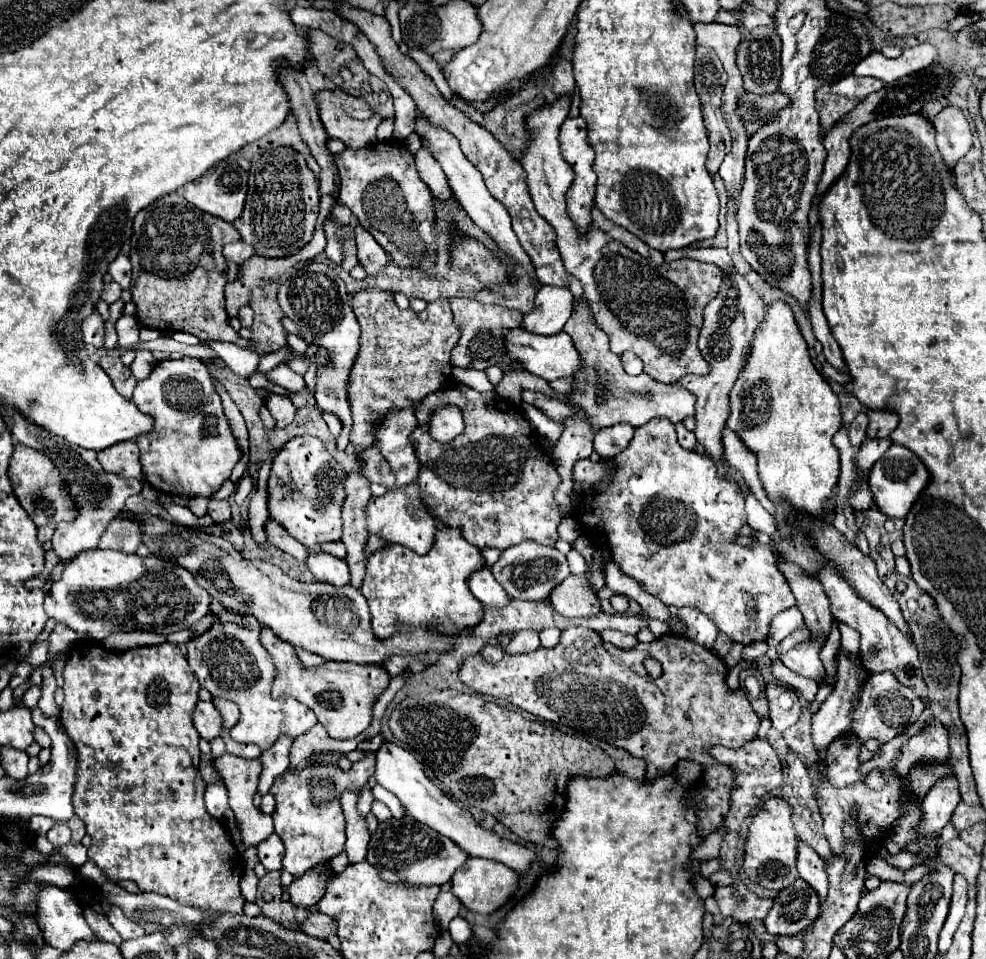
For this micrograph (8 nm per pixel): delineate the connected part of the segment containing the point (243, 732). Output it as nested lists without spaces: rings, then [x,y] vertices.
[[[214,622],[212,628],[186,644],[186,658],[202,688],[206,688],[212,696],[220,696],[238,704],[240,720],[230,732],[232,738],[240,744],[258,744],[262,750],[268,750],[282,734],[296,738],[312,728],[318,720],[316,714],[296,698],[272,698],[270,690],[276,668],[272,666],[272,658],[260,644],[258,636],[260,628],[254,626]]]

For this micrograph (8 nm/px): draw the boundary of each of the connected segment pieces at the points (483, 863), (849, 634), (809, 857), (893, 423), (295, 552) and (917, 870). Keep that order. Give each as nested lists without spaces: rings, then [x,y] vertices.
[[[468,858],[466,866],[462,866],[452,878],[452,892],[460,898],[460,902],[478,914],[492,914],[508,904],[508,900],[516,894],[520,882],[520,874],[512,872],[508,866],[484,860],[484,858]]]
[[[840,624],[840,630],[842,630],[842,640],[840,640],[840,648],[850,652],[850,654],[858,654],[860,652],[860,634],[850,628],[850,626],[844,626]]]
[[[798,840],[798,858],[796,858],[796,868],[804,880],[820,894],[820,900],[828,894],[828,880],[826,880],[826,870],[824,870],[824,860],[808,846],[806,842]]]
[[[868,410],[866,412],[870,418],[868,424],[868,436],[880,438],[880,436],[890,436],[890,432],[898,426],[898,414],[890,410]]]
[[[272,518],[266,520],[266,536],[268,536],[268,542],[270,542],[272,546],[276,546],[276,548],[280,548],[280,550],[284,550],[284,552],[288,552],[288,554],[292,554],[292,556],[298,558],[298,560],[306,560],[308,550],[306,550],[300,542],[296,542],[296,538],[292,538],[292,536],[290,536],[278,522],[274,522]]]
[[[916,865],[912,869],[905,871],[903,882],[912,885],[914,882],[920,880],[920,878],[923,878],[923,873],[927,874],[927,866]]]

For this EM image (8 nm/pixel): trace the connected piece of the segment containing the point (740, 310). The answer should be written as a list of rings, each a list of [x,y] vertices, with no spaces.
[[[734,266],[722,270],[722,284],[720,290],[716,294],[716,298],[712,298],[708,302],[708,306],[704,308],[704,326],[700,332],[700,352],[704,356],[706,362],[710,362],[710,374],[706,376],[684,376],[678,384],[688,388],[694,396],[696,396],[696,440],[704,446],[706,454],[712,460],[722,462],[726,474],[724,478],[730,482],[736,482],[740,494],[748,496],[748,490],[732,478],[730,474],[730,464],[724,460],[724,446],[722,446],[722,430],[726,426],[728,420],[728,392],[732,390],[738,372],[744,368],[744,362],[748,360],[750,354],[750,344],[752,344],[752,334],[756,332],[756,326],[760,326],[762,318],[764,318],[764,308],[766,304],[762,302],[762,298],[758,296],[758,292],[744,280],[742,274],[738,274],[738,270]]]

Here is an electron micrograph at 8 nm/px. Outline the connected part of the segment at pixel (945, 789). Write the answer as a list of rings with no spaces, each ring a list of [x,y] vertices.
[[[954,774],[940,778],[922,800],[924,818],[920,822],[920,834],[928,836],[932,832],[940,832],[950,822],[960,800],[958,778]]]

